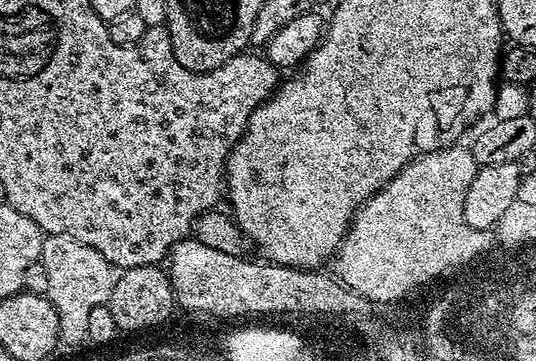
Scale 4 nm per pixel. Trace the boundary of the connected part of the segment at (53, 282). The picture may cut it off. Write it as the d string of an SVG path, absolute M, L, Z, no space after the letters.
M48 234L43 239L41 261L45 264L45 272L49 272L49 288L46 297L56 309L59 317L59 337L86 339L85 327L89 324L89 316L93 308L107 305L109 296L113 296L113 287L117 284L121 270L97 248L89 248L89 244L81 244L81 240L73 240L73 236L57 236Z

